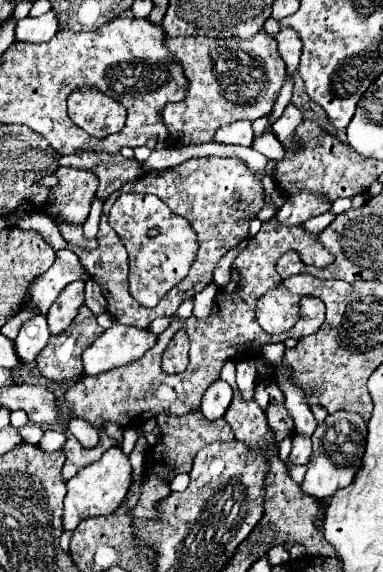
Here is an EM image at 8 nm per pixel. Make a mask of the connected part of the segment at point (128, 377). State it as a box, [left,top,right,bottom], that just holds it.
[63,219,331,429]

